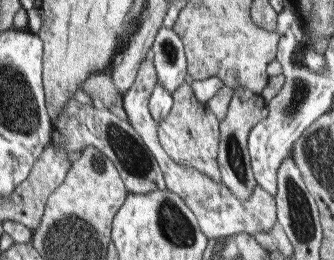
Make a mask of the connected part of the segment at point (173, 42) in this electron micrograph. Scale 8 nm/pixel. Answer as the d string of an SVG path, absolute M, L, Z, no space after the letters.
M162 25L157 31L151 51L153 64L157 71L157 81L166 91L174 93L186 79L187 59L180 37L173 28Z

